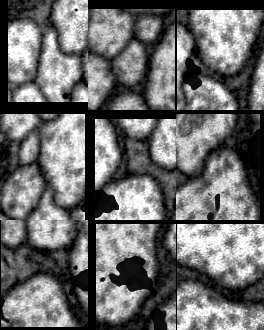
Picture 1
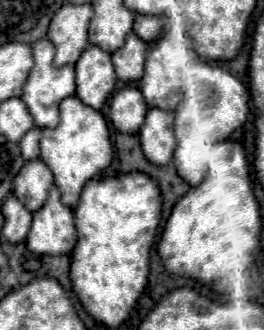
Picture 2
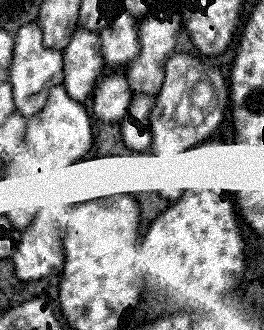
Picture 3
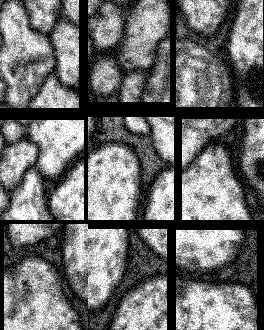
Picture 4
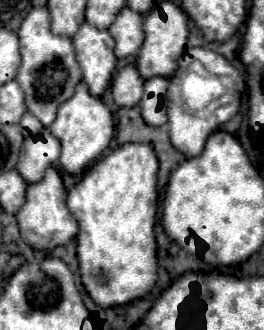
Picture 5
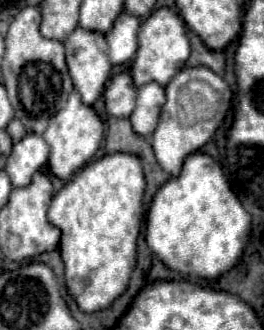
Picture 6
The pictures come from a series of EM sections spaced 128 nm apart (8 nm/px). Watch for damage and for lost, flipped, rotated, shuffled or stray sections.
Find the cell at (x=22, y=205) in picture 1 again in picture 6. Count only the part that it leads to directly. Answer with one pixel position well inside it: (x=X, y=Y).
(x=32, y=153)

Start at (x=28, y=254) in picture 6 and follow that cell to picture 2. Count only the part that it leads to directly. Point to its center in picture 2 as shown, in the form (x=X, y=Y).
(x=54, y=231)

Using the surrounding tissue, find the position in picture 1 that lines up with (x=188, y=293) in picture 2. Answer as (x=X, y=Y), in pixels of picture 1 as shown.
(x=191, y=284)

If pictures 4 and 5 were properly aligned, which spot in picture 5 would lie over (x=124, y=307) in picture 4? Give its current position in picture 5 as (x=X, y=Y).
(x=160, y=304)

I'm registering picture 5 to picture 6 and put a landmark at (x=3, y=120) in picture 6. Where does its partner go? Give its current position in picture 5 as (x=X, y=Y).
(x=11, y=114)

